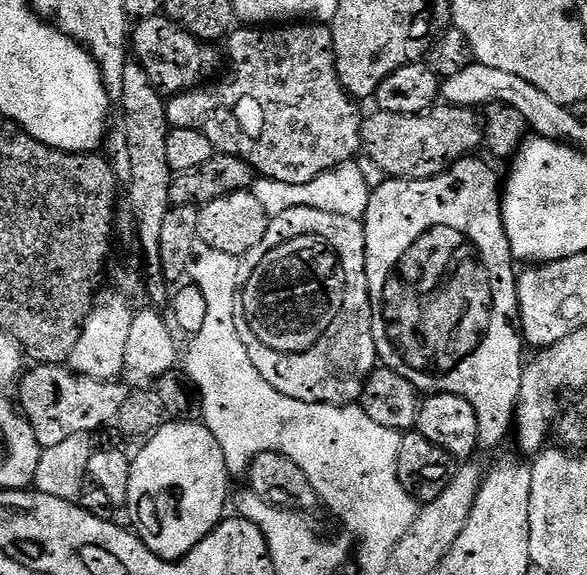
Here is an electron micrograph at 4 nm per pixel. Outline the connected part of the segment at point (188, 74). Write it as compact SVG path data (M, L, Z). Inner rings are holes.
M167 16L135 23L130 34L130 50L135 61L145 70L153 88L163 96L184 94L187 90L205 85L200 70L206 56L210 56L208 45L209 43L201 42L189 30L184 30Z

